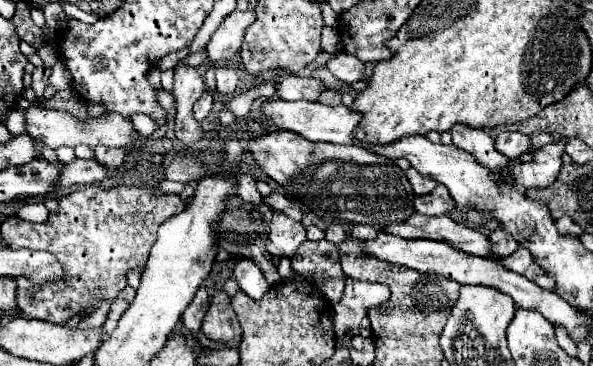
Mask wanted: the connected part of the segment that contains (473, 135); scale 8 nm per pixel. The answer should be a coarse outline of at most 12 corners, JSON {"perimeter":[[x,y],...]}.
{"perimeter":[[455,124],[457,148],[491,170],[505,168],[507,156],[495,150],[487,130]]}

